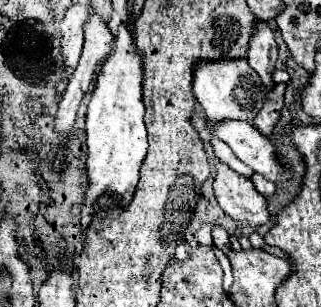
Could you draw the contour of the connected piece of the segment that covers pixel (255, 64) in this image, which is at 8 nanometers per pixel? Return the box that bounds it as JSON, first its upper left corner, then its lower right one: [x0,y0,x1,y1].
[246,19,278,91]

